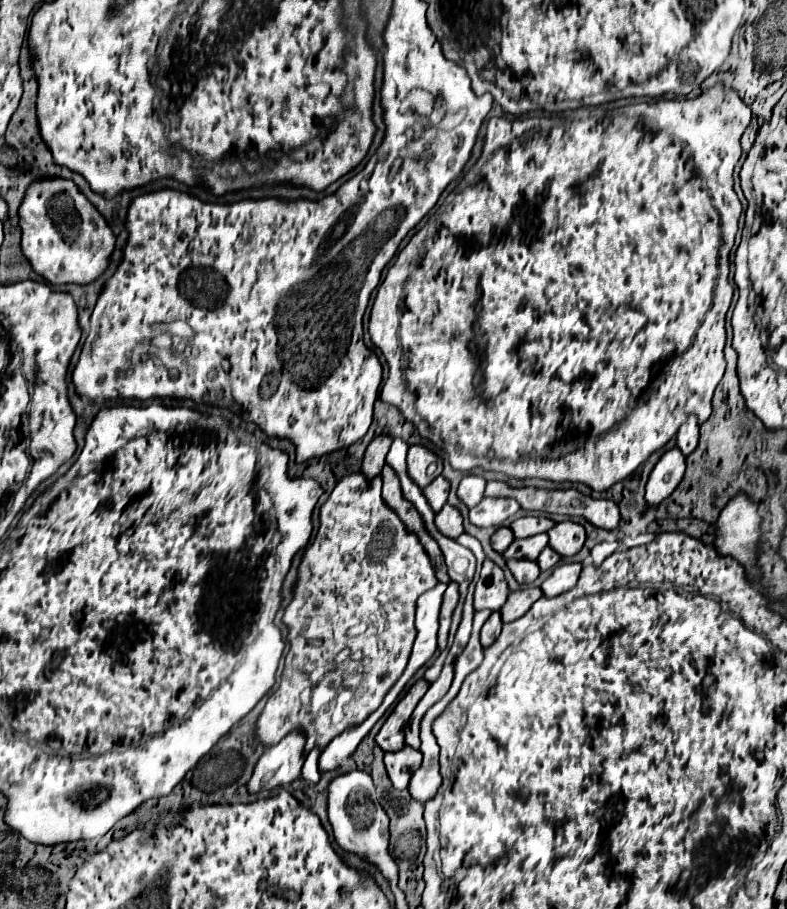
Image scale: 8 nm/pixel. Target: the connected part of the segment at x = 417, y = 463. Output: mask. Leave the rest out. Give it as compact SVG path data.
M412 445L410 451L408 451L408 475L420 485L420 487L426 487L440 471L436 471L434 475L428 473L428 465L438 461L440 457L430 451L428 447L424 445Z

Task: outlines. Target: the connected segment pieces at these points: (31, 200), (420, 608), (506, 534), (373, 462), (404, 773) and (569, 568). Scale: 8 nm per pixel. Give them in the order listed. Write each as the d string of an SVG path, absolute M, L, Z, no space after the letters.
M62 177L34 179L18 209L22 229L22 253L32 269L52 285L92 283L108 265L114 235L100 211L78 191L76 183Z
M438 583L434 589L426 591L418 603L416 603L416 641L414 641L414 649L408 661L406 671L402 673L402 679L398 679L398 683L388 691L386 699L382 701L382 711L386 711L386 707L390 707L394 703L394 699L398 697L398 693L404 689L404 685L414 677L414 673L426 663L430 661L430 657L436 653L438 649L438 615L440 615L440 607L442 607L442 597L446 591L446 583Z
M500 527L494 535L492 535L492 547L498 551L498 553L504 553L508 549L508 545L512 543L514 539L514 533L510 527Z
M378 435L372 439L372 443L368 445L366 453L364 453L364 461L362 461L362 473L372 479L376 477L386 461L386 453L392 445L392 437L390 435Z
M406 745L396 753L386 753L384 763L386 763L392 785L396 789L408 789L410 775L422 765L422 753Z
M562 563L562 565L558 565L552 571L552 575L542 583L542 587L540 587L542 593L546 597L556 597L560 593L570 591L578 583L580 571L582 571L582 563Z

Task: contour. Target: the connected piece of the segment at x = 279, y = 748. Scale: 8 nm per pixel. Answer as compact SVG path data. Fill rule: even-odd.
M292 731L278 745L268 747L264 755L258 759L254 775L248 781L250 795L258 795L262 791L262 777L268 771L276 773L276 777L286 777L286 785L298 781L304 763L302 751L304 751L304 735L300 731Z

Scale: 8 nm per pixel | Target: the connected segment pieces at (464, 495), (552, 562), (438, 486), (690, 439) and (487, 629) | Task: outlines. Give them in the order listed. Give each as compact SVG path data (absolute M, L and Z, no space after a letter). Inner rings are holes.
M466 475L460 481L458 487L458 497L468 505L474 507L480 503L480 499L484 497L484 489L486 489L486 479L478 477L478 475Z
M546 547L546 549L540 553L540 557L538 557L536 561L538 561L538 565L540 565L542 571L548 571L548 569L552 569L552 567L558 565L560 555L558 555L552 547Z
M442 475L436 477L436 479L424 489L424 495L426 495L428 503L432 505L432 509L434 509L436 513L438 513L438 511L444 507L444 503L448 501L448 493L450 493L450 481L444 479Z
M690 415L676 433L676 445L680 447L680 451L684 455L690 455L698 445L698 437L700 437L700 423L698 423L696 415Z
M494 611L482 627L482 633L480 633L482 647L490 647L494 643L494 639L498 639L500 631L502 631L502 617L500 617L500 611Z

